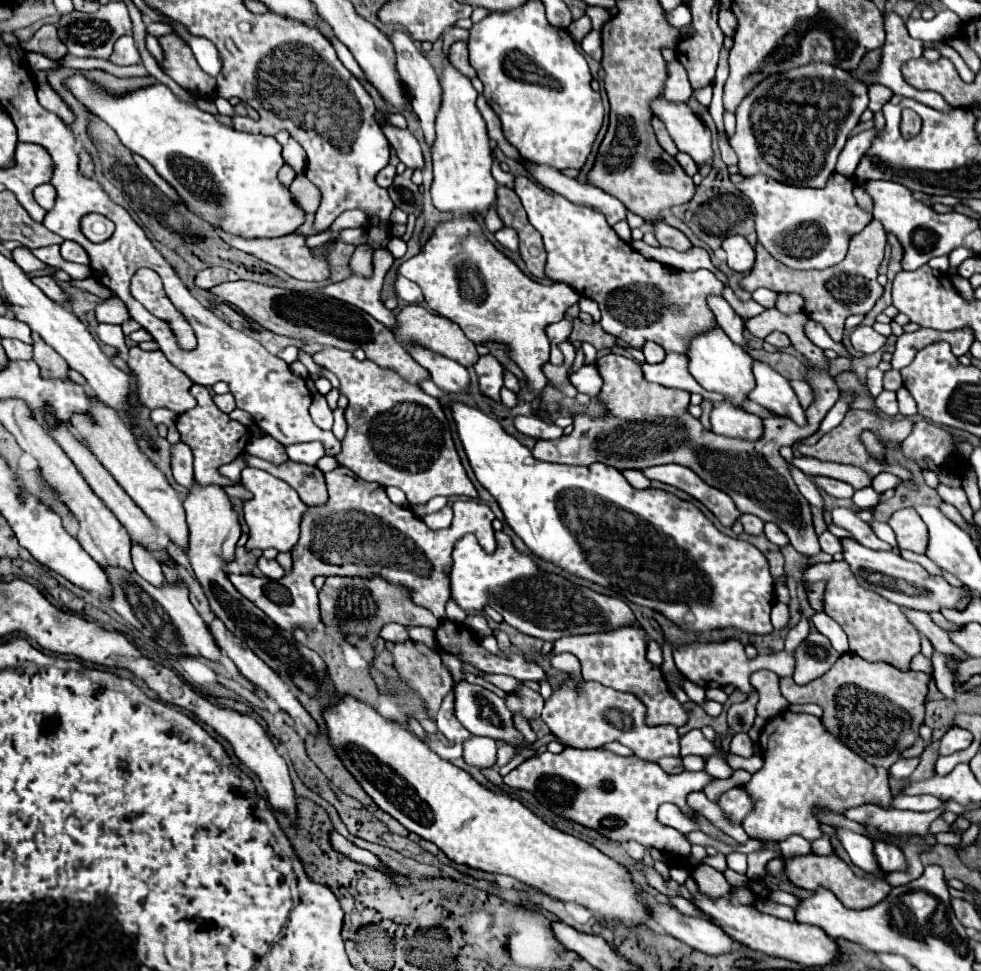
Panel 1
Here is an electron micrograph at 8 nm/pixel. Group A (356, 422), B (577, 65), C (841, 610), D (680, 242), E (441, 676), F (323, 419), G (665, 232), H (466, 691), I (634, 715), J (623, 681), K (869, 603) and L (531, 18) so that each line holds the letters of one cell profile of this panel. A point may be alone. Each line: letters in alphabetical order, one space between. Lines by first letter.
A
B L
C K
D G
E
F
H
I
J

